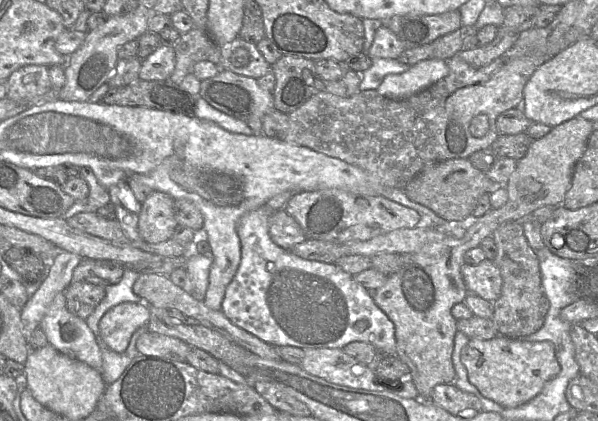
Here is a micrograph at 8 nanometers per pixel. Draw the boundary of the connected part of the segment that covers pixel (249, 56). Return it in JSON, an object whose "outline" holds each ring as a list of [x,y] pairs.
{"outline":[[[239,37],[221,47],[218,67],[255,79],[271,70],[256,45]]]}

